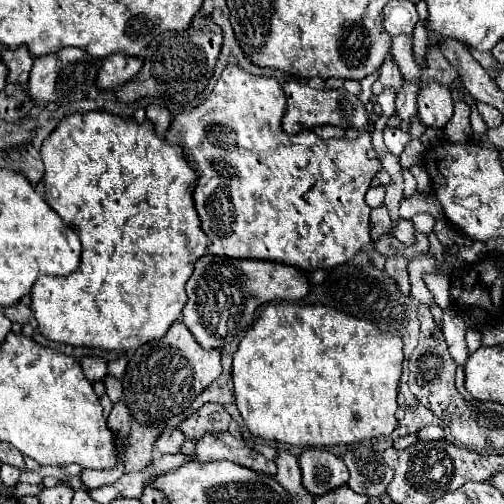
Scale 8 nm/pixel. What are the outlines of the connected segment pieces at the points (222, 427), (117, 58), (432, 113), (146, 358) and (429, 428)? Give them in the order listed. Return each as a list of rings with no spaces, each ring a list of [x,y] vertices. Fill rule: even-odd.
[[[206,403],[192,417],[182,421],[180,431],[188,439],[196,439],[198,441],[198,439],[202,439],[208,433],[222,433],[222,431],[226,431],[230,421],[232,421],[230,415],[226,413],[226,409],[220,403]]]
[[[112,55],[106,61],[102,61],[102,67],[96,77],[96,85],[104,91],[116,89],[122,83],[130,81],[142,67],[142,61],[136,57],[126,57],[126,55]]]
[[[428,83],[422,87],[417,96],[418,113],[422,115],[422,121],[428,127],[444,127],[452,113],[454,113],[454,101],[450,97],[448,87],[440,83]]]
[[[176,321],[162,339],[150,341],[130,355],[126,373],[122,377],[124,403],[130,409],[134,421],[152,427],[190,407],[192,401],[214,379],[218,379],[220,373],[220,349],[202,349],[190,331],[180,321]]]
[[[426,425],[426,427],[422,427],[420,431],[418,431],[418,439],[428,439],[428,441],[432,441],[432,439],[442,439],[444,437],[444,431],[442,431],[442,427],[438,427],[438,425]]]

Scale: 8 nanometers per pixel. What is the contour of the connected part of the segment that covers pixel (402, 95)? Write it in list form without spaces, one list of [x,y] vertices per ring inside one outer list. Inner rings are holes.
[[[404,81],[402,89],[396,95],[396,115],[402,121],[408,121],[416,115],[416,83]]]

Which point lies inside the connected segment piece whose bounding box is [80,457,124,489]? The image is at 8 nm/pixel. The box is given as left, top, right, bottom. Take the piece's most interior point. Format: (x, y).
(91, 479)

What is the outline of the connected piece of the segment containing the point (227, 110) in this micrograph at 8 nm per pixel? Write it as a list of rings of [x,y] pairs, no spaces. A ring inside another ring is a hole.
[[[228,65],[212,95],[198,105],[196,109],[184,111],[182,115],[176,115],[172,119],[172,125],[166,133],[166,141],[168,143],[176,143],[182,147],[184,151],[184,159],[186,163],[196,171],[198,175],[198,183],[194,189],[194,207],[200,215],[202,221],[202,231],[208,235],[208,239],[212,241],[210,245],[210,253],[214,255],[228,255],[232,259],[264,259],[264,261],[276,261],[276,263],[284,263],[284,265],[292,265],[298,267],[300,271],[316,271],[316,269],[332,269],[336,265],[342,265],[346,261],[350,261],[360,249],[364,249],[372,239],[370,239],[370,207],[364,201],[364,195],[370,187],[372,177],[382,168],[380,160],[368,159],[366,151],[372,147],[370,143],[370,133],[362,133],[358,139],[320,139],[314,131],[300,131],[298,135],[286,135],[280,127],[280,119],[284,115],[286,109],[286,99],[284,99],[284,91],[282,85],[274,79],[274,77],[254,77],[250,73],[246,73],[244,69],[236,67],[236,65]]]

